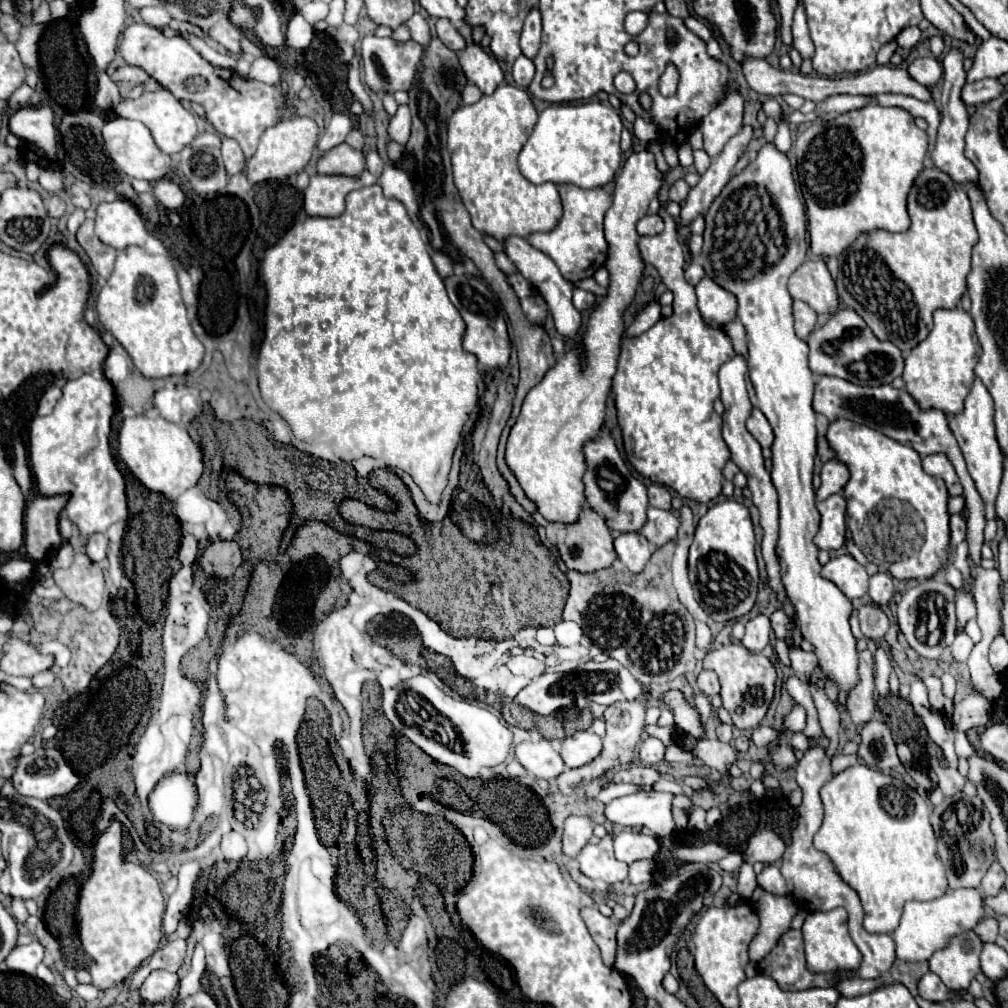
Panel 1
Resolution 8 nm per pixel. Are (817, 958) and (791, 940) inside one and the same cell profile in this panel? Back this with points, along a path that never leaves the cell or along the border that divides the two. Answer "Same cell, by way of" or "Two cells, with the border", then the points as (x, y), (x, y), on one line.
Two cells, with the border (802, 930), (804, 953), (806, 956), (807, 968), (809, 968), (811, 972), (832, 972), (835, 970), (847, 969), (852, 970), (855, 973)

